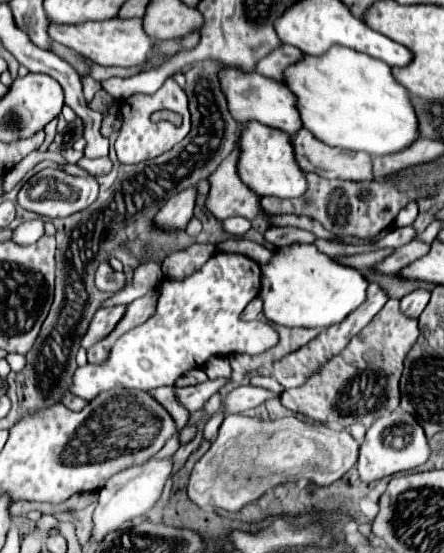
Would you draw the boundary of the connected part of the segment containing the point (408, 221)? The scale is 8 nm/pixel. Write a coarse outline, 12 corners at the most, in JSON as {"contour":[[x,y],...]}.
{"contour":[[406,205],[398,217],[396,227],[412,225],[418,217],[418,205]]}

